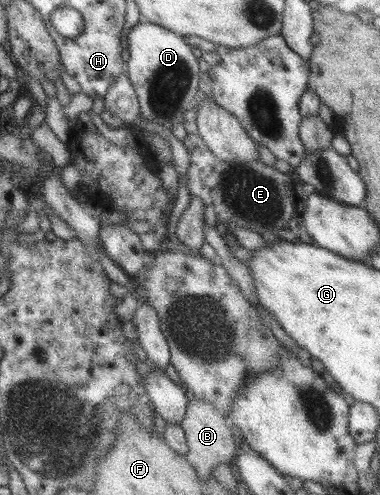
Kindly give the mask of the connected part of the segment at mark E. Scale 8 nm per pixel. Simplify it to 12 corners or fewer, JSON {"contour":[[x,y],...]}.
{"contour":[[183,115],[190,195],[227,227],[314,245],[293,173],[216,158]]}

